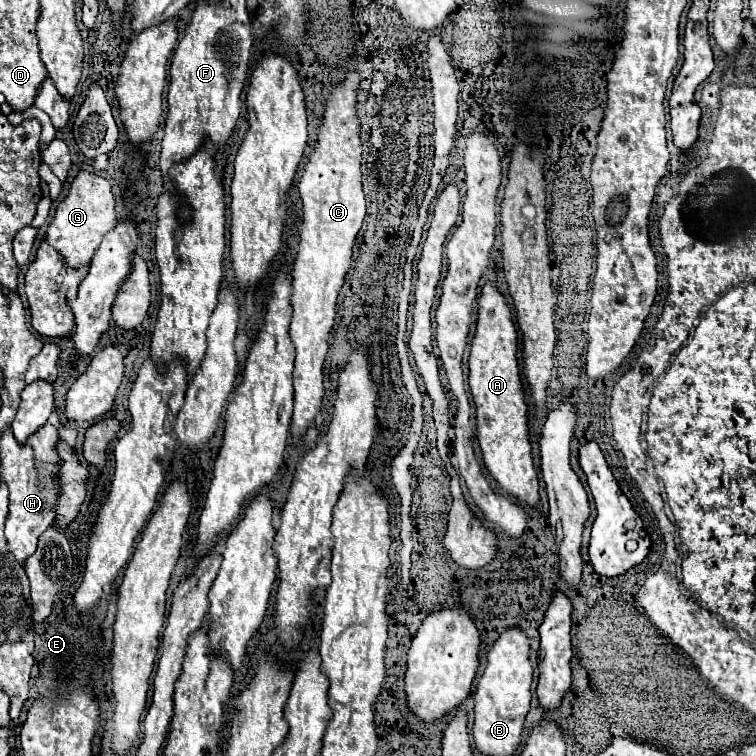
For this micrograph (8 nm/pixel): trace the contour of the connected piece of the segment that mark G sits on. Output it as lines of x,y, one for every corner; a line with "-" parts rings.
81,171
71,183
69,195
57,205
55,217
47,229
47,243
53,249
57,249
67,267
79,269
83,265
89,265
97,245
101,243
105,233
113,229
113,225
117,225
117,215
115,215
115,195
111,191
109,181
99,175

